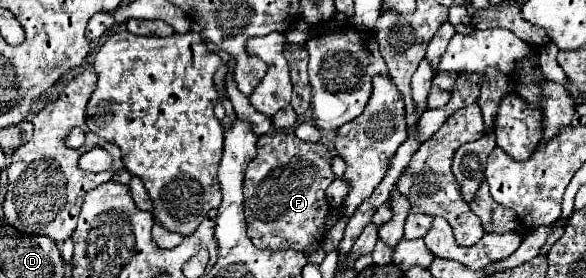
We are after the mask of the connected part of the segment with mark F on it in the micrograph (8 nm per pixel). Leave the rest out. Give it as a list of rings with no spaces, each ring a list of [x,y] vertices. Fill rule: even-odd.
[[[276,131],[258,139],[258,155],[250,161],[246,179],[244,179],[244,199],[246,199],[246,223],[248,237],[256,247],[268,249],[296,249],[306,251],[316,239],[318,231],[322,231],[324,217],[330,211],[326,201],[326,187],[334,181],[334,173],[330,169],[332,151],[322,143],[304,143],[296,139],[292,131]]]

